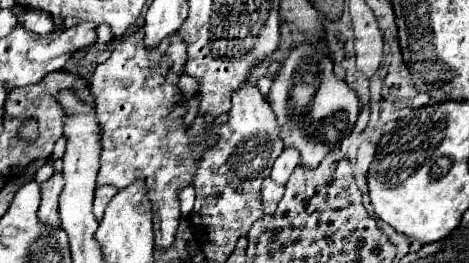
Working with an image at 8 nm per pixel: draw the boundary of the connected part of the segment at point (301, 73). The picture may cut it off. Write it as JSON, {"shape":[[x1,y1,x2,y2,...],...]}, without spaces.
{"shape":[[311,42,297,46,289,54,273,80,269,104,277,116,285,148,297,148,301,154,301,166,313,170,333,148,341,144,349,130,353,130,361,108,357,94,345,84,345,80,335,76,333,60,321,52,319,44]]}

